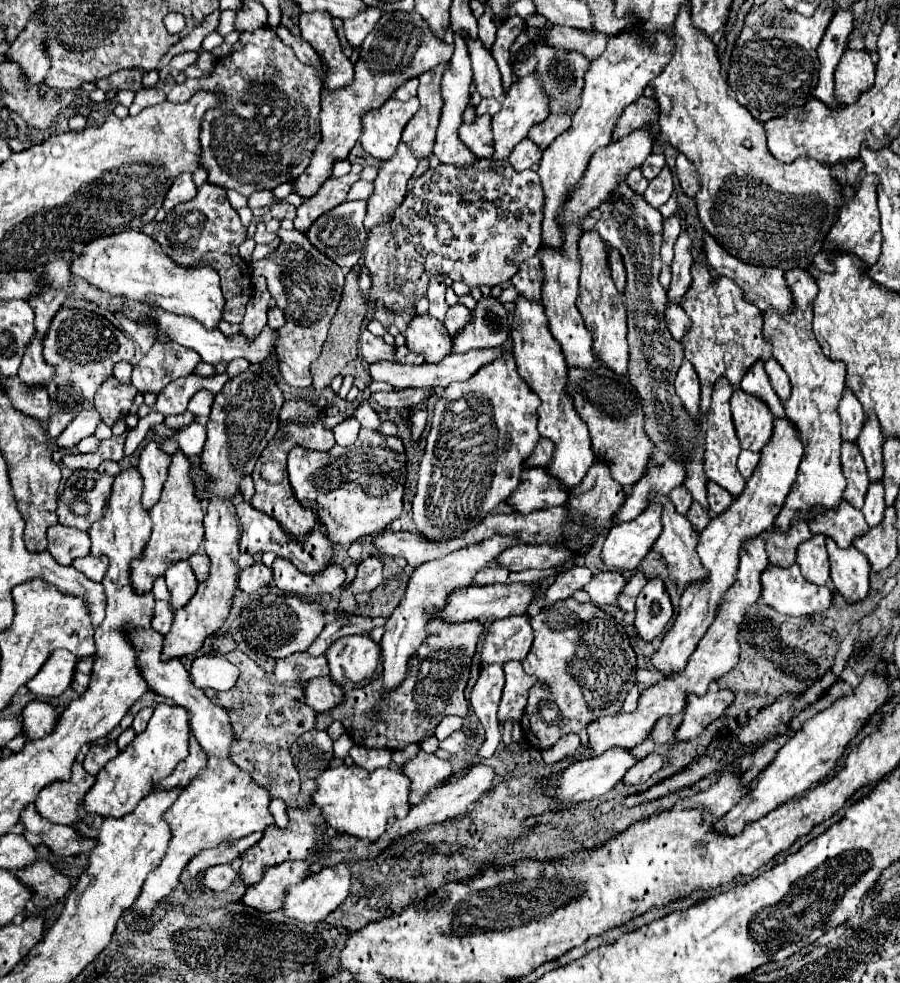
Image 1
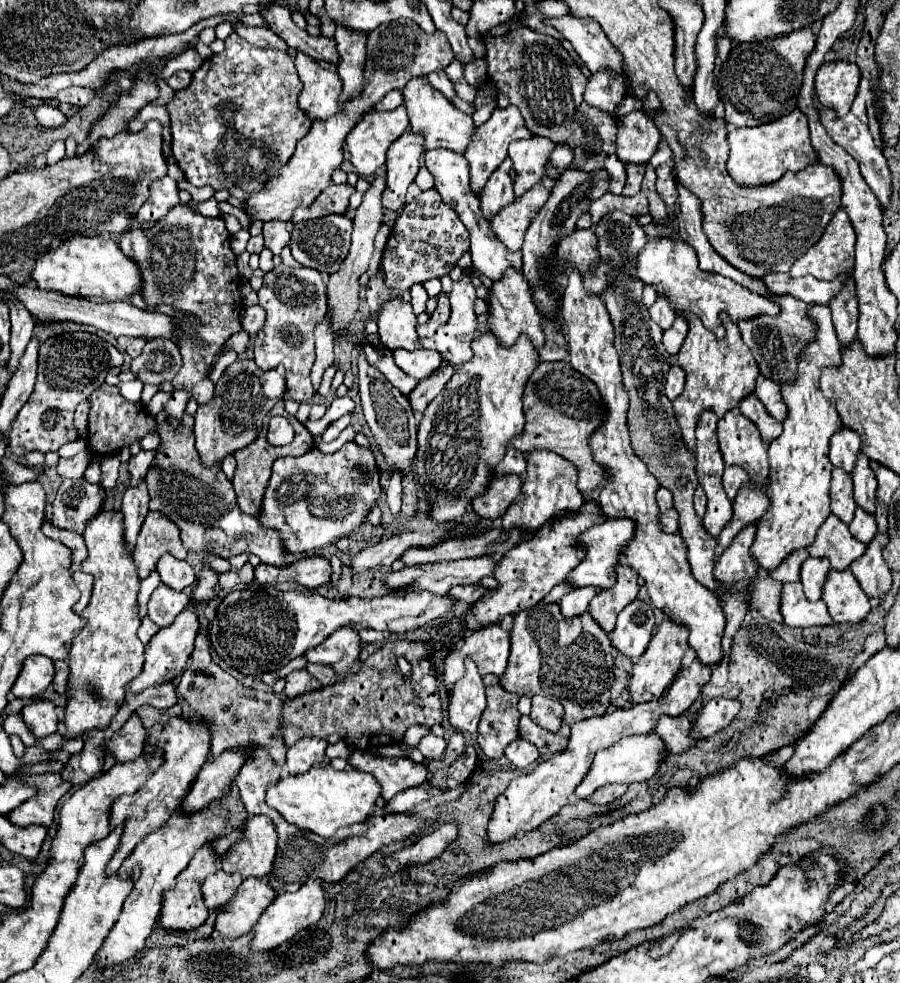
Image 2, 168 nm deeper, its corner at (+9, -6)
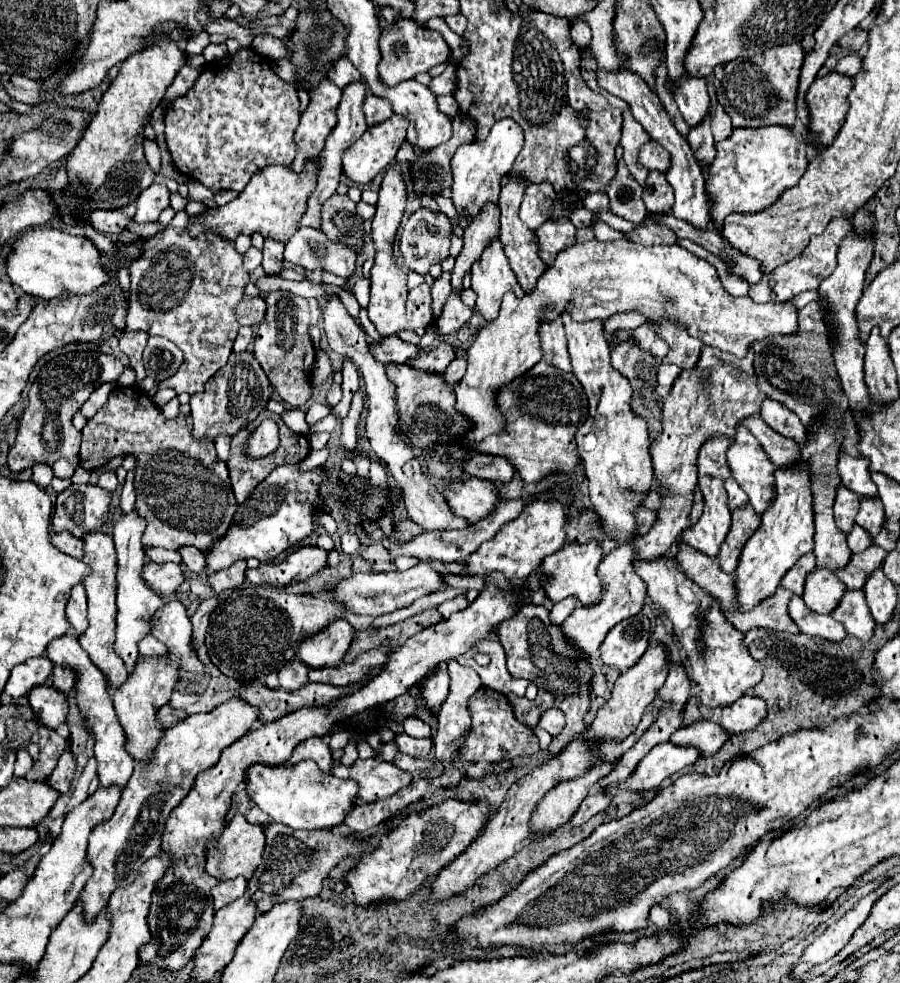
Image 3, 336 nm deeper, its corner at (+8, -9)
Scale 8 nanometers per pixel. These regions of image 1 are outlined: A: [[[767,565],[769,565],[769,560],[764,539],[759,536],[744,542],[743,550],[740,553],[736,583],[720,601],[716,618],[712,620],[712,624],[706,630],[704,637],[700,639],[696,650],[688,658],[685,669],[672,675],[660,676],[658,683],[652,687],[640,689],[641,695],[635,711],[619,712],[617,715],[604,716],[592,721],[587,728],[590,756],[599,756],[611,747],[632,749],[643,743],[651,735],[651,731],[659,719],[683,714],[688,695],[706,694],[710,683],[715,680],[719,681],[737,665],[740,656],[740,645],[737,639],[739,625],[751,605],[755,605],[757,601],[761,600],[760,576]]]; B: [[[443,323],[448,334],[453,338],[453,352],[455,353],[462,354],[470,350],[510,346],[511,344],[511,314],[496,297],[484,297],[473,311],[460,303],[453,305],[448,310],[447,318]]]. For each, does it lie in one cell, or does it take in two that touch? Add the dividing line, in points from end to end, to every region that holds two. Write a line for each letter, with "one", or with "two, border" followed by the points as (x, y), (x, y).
A: one
B: two, border (472, 311), (470, 321), (453, 338)

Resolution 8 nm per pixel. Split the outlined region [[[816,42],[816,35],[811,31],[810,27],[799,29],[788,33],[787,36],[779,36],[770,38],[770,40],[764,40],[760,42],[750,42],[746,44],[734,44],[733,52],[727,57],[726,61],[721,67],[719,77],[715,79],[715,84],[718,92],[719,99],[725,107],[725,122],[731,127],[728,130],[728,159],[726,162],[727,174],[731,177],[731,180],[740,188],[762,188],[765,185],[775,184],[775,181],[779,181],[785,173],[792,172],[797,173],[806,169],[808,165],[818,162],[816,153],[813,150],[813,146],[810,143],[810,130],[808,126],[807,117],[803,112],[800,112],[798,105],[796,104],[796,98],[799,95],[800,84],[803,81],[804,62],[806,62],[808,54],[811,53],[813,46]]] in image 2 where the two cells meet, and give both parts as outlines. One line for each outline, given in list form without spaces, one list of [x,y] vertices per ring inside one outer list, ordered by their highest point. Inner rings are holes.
[[[806,27],[787,36],[734,44],[733,52],[715,79],[719,99],[725,107],[726,124],[731,128],[751,128],[776,121],[798,109],[796,98],[803,81],[804,62],[815,42],[816,35]]]
[[[800,109],[755,127],[729,128],[727,174],[740,188],[762,188],[775,184],[785,173],[797,173],[818,162],[810,143],[807,117]]]

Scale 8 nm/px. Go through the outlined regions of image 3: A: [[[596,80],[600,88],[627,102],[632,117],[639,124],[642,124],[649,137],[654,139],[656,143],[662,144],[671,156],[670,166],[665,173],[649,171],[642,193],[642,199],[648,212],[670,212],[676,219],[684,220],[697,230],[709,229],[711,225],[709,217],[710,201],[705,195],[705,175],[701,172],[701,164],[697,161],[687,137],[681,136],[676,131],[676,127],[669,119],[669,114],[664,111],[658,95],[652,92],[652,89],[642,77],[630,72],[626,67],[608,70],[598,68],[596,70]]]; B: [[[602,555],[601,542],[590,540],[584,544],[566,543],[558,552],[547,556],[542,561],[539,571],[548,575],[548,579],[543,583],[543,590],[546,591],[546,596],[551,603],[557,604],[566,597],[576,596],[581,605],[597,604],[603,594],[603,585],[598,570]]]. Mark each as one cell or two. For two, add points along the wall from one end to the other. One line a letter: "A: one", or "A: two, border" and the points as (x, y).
A: two, border (665, 173), (665, 180), (671, 187), (674, 197), (670, 211)
B: one

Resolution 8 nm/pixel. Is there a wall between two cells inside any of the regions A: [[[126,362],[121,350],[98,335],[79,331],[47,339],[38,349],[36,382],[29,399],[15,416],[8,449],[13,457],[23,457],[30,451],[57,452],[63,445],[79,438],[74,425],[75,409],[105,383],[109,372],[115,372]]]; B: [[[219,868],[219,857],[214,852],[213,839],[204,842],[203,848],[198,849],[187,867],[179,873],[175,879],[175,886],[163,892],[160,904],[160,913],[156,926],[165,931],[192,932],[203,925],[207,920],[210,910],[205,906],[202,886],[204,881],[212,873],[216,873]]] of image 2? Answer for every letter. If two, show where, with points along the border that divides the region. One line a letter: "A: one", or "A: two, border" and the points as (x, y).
A: one
B: one

